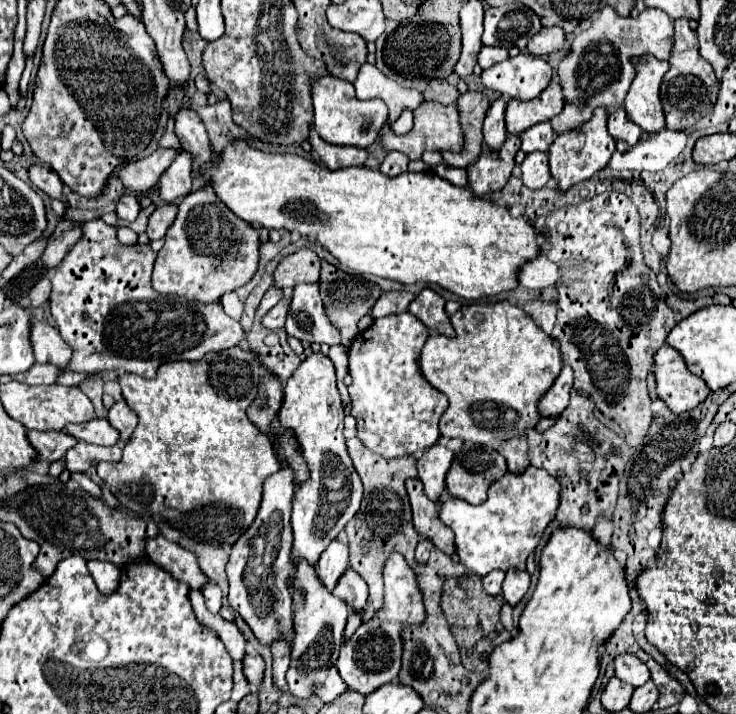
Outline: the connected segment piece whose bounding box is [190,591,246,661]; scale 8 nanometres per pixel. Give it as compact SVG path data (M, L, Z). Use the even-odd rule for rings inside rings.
M190 591L190 603L192 603L200 623L204 623L206 627L212 627L220 635L220 639L226 645L226 649L232 655L232 659L234 661L242 661L246 657L246 641L244 641L242 633L238 631L238 627L234 623L222 619L220 615L212 615L206 609L206 605L204 605L202 591Z

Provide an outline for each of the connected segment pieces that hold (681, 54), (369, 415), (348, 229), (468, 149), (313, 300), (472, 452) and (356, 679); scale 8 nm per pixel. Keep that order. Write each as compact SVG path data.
M688 19L674 21L674 29L676 29L674 53L670 59L670 69L662 79L660 97L666 113L666 127L670 131L688 131L696 121L700 121L714 109L720 91L720 81L716 79L712 65L708 65L702 59L698 51L698 35L688 27Z
M404 311L400 315L388 315L384 319L376 319L366 331L362 331L356 337L356 341L348 349L350 377L352 377L352 385L348 387L350 405L352 405L350 415L356 417L358 421L356 431L364 447L368 447L370 451L382 457L392 459L392 457L414 455L420 449L432 447L440 437L438 421L450 403L444 393L440 393L436 387L432 387L424 379L420 365L418 365L418 359L420 359L420 353L428 335L430 331L414 315Z
M234 141L230 143L222 155L220 155L220 161L218 163L208 163L202 167L202 173L210 173L210 185L214 187L216 195L228 205L228 209L232 209L236 215L240 215L244 221L248 223L258 223L260 227L266 227L266 229L288 229L288 231L298 231L300 235L308 237L308 235L314 235L318 239L318 243L322 247L326 247L342 265L354 269L354 271L360 271L360 273L370 273L370 275L376 275L376 277L382 277L382 279L390 279L390 281L398 281L398 283L404 283L404 285L414 285L414 283L430 283L430 285L438 285L462 299L480 299L480 297L490 297L490 295L498 295L502 291L512 291L518 287L518 273L522 269L524 263L536 259L540 255L540 241L538 237L544 235L544 229L536 229L524 215L520 217L512 217L508 207L502 207L502 205L496 205L492 203L490 199L486 197L478 197L474 195L468 187L456 187L448 181L444 181L442 177L438 177L436 173L432 171L422 171L422 173L402 173L398 177L388 177L384 175L382 171L372 171L368 167L346 167L346 169L328 169L328 167L322 167L310 159L304 159L300 155L268 155L268 153L262 153L258 149L250 149L246 145L246 141Z
M468 91L466 95L460 95L456 101L458 113L460 113L460 127L464 133L464 145L458 153L454 151L442 151L442 159L448 165L454 167L468 167L474 163L482 151L482 121L490 107L490 101L486 95Z
M296 285L292 289L288 317L284 325L290 337L308 343L340 345L340 331L328 321L318 285Z
M464 443L446 475L446 489L454 497L480 505L488 487L506 471L506 461L494 447Z
M394 553L388 557L384 565L384 607L380 615L374 615L372 619L364 621L358 631L352 635L352 639L340 647L340 657L336 661L336 669L344 683L362 693L370 695L378 687L392 683L400 671L400 655L402 655L402 639L400 631L408 625L420 623L426 615L422 605L420 589L416 587L414 571L408 567L404 557L400 553Z

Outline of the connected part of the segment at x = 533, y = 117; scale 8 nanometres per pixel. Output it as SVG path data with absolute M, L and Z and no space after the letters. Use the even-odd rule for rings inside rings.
M550 83L536 99L518 101L510 99L506 107L506 129L512 135L522 135L528 127L550 121L564 107L562 87L558 83Z

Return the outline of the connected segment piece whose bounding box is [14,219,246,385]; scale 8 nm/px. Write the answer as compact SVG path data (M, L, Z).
M102 219L86 221L82 227L82 239L70 249L64 261L52 271L52 317L56 329L64 341L72 347L72 359L68 367L58 369L52 363L34 363L26 373L14 379L24 385L52 385L62 373L94 373L116 369L120 373L136 373L140 377L154 377L156 369L168 361L198 361L204 353L224 351L246 341L246 331L234 319L230 319L220 303L198 303L178 295L160 295L152 289L151 277L157 253L150 245L122 245L116 237L116 227L106 225Z

